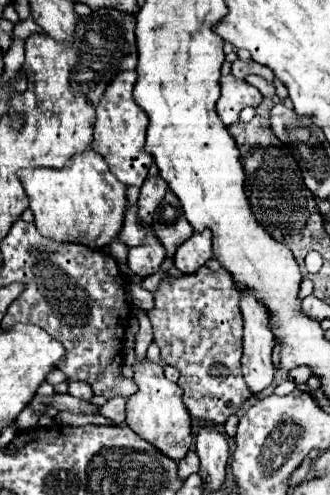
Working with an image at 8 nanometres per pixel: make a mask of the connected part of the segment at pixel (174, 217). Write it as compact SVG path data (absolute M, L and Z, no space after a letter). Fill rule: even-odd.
M167 192L161 204L157 206L153 214L153 230L165 246L169 260L173 260L175 250L193 234L193 228L189 226L181 204L177 202L177 196L173 192Z

